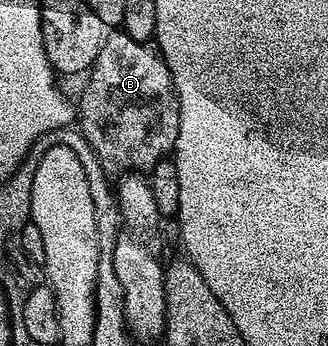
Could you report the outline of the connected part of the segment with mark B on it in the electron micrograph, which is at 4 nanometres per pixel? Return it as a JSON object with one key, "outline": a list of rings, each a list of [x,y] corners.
{"outline":[[[123,32],[107,33],[86,80],[82,99],[76,102],[76,126],[106,171],[148,172],[173,151],[180,132],[180,104],[170,69],[157,45],[134,40]]]}

